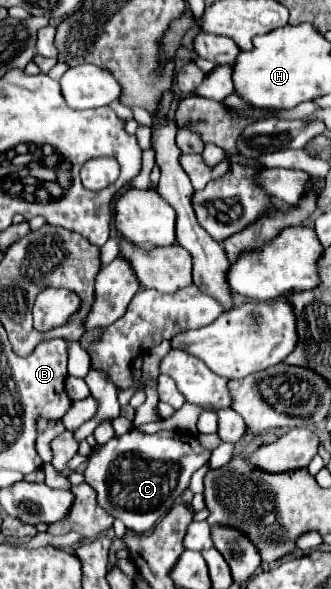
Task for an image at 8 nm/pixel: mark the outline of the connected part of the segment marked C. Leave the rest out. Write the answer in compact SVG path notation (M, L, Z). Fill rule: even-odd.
M129 431L119 439L109 439L85 469L85 481L97 491L97 503L115 519L123 521L135 533L147 533L173 507L175 499L189 487L191 475L209 461L211 453L203 449L195 435L179 431L143 433Z

